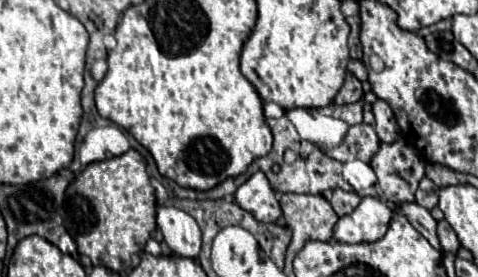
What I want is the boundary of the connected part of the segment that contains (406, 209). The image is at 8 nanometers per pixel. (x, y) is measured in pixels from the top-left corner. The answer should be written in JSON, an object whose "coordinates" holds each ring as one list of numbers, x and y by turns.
{"coordinates":[[403,202,403,204,399,204,397,212,401,212,411,222,411,226,429,240,429,244,433,248,441,248,439,242,437,242,437,232,435,232,437,222,435,222,435,218,431,216,431,212,427,208,419,206,417,202]]}

